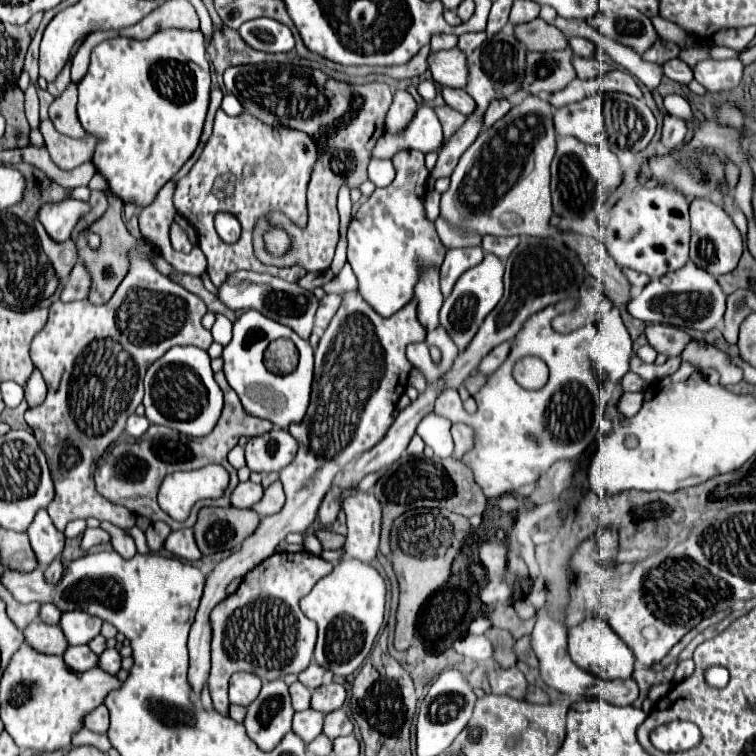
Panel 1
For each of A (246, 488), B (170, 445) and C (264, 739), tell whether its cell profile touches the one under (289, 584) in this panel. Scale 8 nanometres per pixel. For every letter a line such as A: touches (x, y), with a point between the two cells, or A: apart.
A: apart
B: apart
C: touches (272, 680)

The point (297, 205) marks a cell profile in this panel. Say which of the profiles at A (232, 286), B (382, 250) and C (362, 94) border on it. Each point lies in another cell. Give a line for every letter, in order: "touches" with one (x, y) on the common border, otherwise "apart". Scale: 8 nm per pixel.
A: touches (259, 272)
B: apart
C: touches (315, 163)

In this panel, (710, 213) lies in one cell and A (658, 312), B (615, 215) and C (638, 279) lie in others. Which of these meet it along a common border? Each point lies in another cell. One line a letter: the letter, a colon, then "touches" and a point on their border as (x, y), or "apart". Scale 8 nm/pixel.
A: touches (703, 269)
B: touches (689, 230)
C: apart

